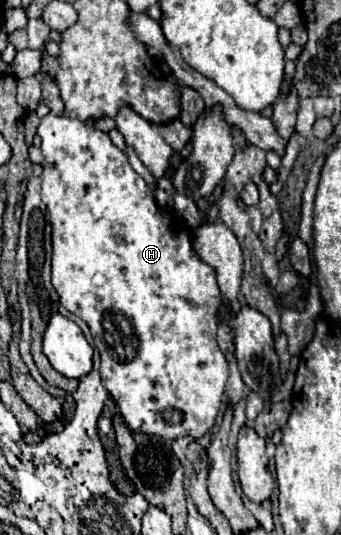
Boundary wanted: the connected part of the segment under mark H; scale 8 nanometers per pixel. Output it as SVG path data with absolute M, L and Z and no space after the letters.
M46 115L40 121L38 135L42 137L42 201L48 207L50 221L52 221L52 285L60 295L62 307L66 307L70 313L84 319L92 331L92 339L96 343L96 349L100 351L102 365L100 365L100 377L102 385L110 391L116 405L120 407L120 413L126 421L126 425L132 431L142 431L150 435L160 435L168 439L178 437L202 437L206 431L214 427L216 415L222 405L224 385L228 379L228 363L224 359L224 353L220 351L216 343L216 329L218 329L218 309L222 305L222 293L216 285L216 271L214 267L200 261L200 257L192 249L192 233L188 227L184 227L184 233L176 231L170 217L156 205L156 199L152 195L152 189L148 183L130 167L128 157L124 151L120 151L106 133L90 127L88 123L80 119L68 119L64 115Z

